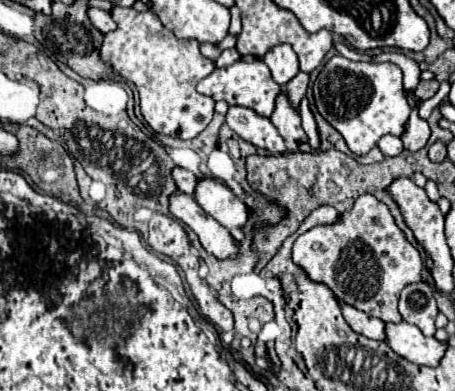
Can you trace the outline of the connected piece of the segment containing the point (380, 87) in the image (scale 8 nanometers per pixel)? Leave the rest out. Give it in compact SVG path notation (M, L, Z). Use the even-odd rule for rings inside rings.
M333 55L321 69L313 97L319 113L343 135L355 155L365 155L383 135L401 137L411 107L401 85L401 69L395 63L359 63Z

